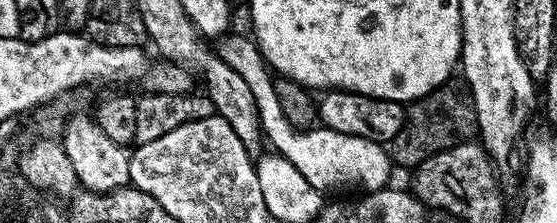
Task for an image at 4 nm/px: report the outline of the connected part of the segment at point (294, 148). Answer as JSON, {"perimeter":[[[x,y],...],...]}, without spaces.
{"perimeter":[[[247,34],[225,36],[218,47],[220,59],[226,61],[243,81],[246,82],[258,106],[260,127],[264,131],[265,140],[277,154],[290,161],[298,173],[309,181],[311,187],[321,195],[338,193],[368,194],[383,190],[389,183],[392,162],[389,152],[383,144],[370,141],[353,134],[338,133],[326,126],[312,128],[309,131],[299,131],[284,118],[281,103],[274,91],[275,80],[268,70],[267,63],[255,40]]]}

